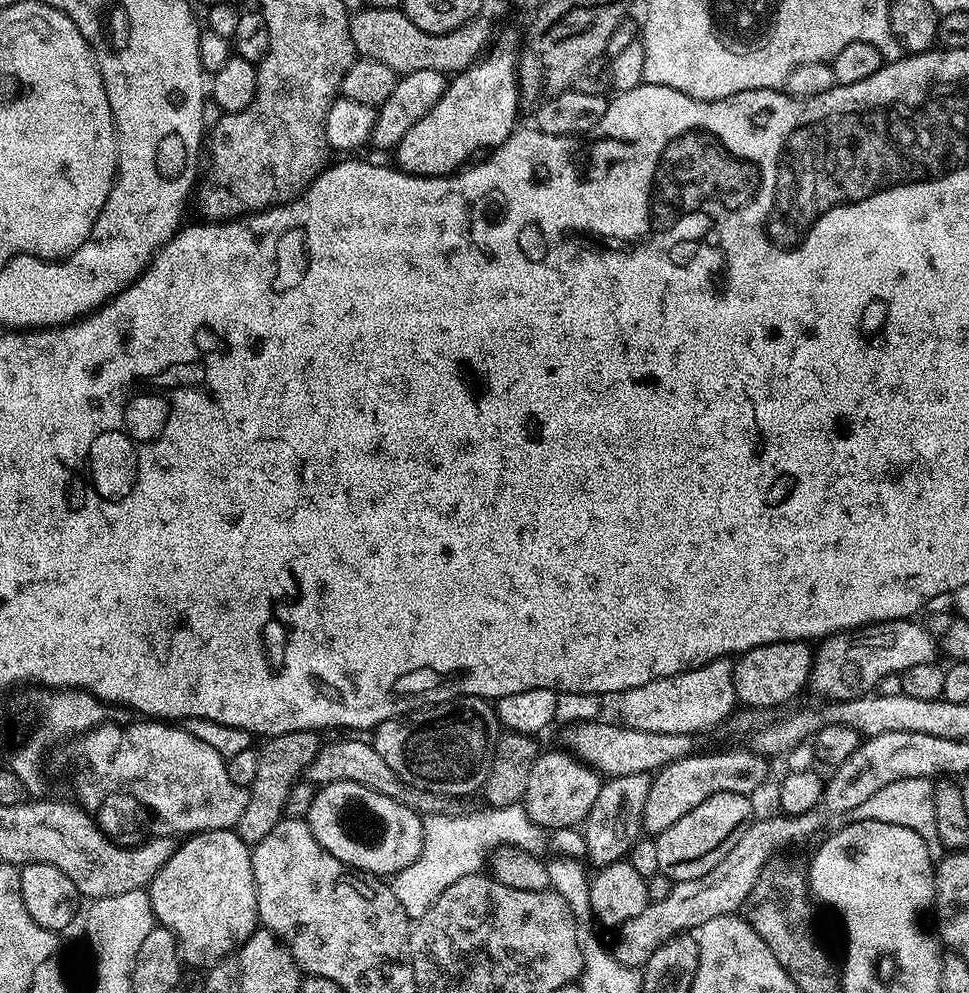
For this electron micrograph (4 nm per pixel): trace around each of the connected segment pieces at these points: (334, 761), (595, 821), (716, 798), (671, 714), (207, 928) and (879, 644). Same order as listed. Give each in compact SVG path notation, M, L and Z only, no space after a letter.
M367 739L365 740L336 740L333 744L325 743L314 762L306 769L307 779L317 786L333 784L334 782L358 782L370 790L378 790L378 794L386 794L386 798L394 798L402 802L402 806L413 808L421 814L444 814L449 811L449 801L445 797L427 792L424 788L416 788L407 784L378 754L378 750Z
M647 772L642 774L626 774L605 779L598 790L598 798L594 806L590 806L590 814L582 825L584 841L586 842L587 857L592 858L596 866L613 864L616 860L623 860L636 844L636 839L644 832L644 811L646 810L646 796L650 794L652 776Z
M723 792L706 798L702 806L694 806L690 814L678 818L674 826L662 830L655 837L655 867L674 881L702 878L702 874L714 870L714 866L718 866L718 862L722 862L722 858L726 858L726 854L738 846L742 834L746 834L748 825L754 819L752 802L752 796Z
M725 658L682 674L658 676L654 682L646 682L646 686L634 686L619 693L618 700L619 719L627 727L646 730L650 734L696 736L707 728L718 727L733 715L738 704L734 690L734 664Z
M230 828L213 832L197 832L189 835L166 863L158 870L147 889L152 903L152 915L161 928L170 930L176 939L176 949L185 965L193 964L196 970L204 970L235 953L258 927L256 914L256 887L252 873L252 848Z
M915 619L883 620L881 624L866 624L862 628L837 632L819 641L814 652L811 687L817 688L831 701L853 700L869 695L879 689L882 678L899 676L910 670L910 666L919 666L921 662L933 662L936 656L936 640L923 623Z

